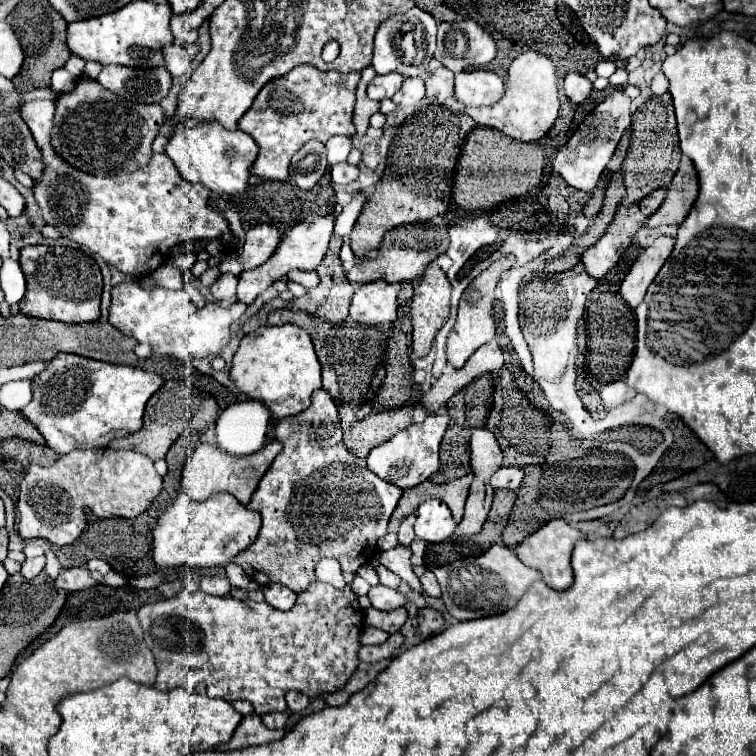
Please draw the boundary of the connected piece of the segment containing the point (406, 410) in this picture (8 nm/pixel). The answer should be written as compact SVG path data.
M411 406L385 410L385 412L373 412L365 416L363 420L353 422L349 432L343 434L343 442L351 454L365 458L367 450L387 442L397 432L405 430L411 424L411 418L413 418Z

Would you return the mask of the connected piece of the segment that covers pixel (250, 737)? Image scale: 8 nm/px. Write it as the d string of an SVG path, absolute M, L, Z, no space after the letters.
M251 712L247 716L243 716L233 738L227 744L221 744L219 748L221 750L241 750L241 748L255 746L255 744L269 744L273 740L281 740L287 732L289 732L289 728L283 728L283 730L265 728L261 722L261 716Z

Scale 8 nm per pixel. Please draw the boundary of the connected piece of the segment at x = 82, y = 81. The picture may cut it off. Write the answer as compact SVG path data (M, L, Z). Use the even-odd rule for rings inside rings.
M81 76L75 88L59 94L55 102L51 146L73 168L93 176L115 176L145 168L151 162L151 144L165 122L165 112L159 104L127 102L87 76Z

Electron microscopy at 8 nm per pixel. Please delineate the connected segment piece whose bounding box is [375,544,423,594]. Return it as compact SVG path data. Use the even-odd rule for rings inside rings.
M395 546L391 550L381 550L377 552L375 560L379 564L383 564L387 570L395 572L403 582L407 582L411 586L411 590L423 594L423 588L421 588L421 582L419 578L415 576L413 572L413 566L411 566L411 550L407 546Z

